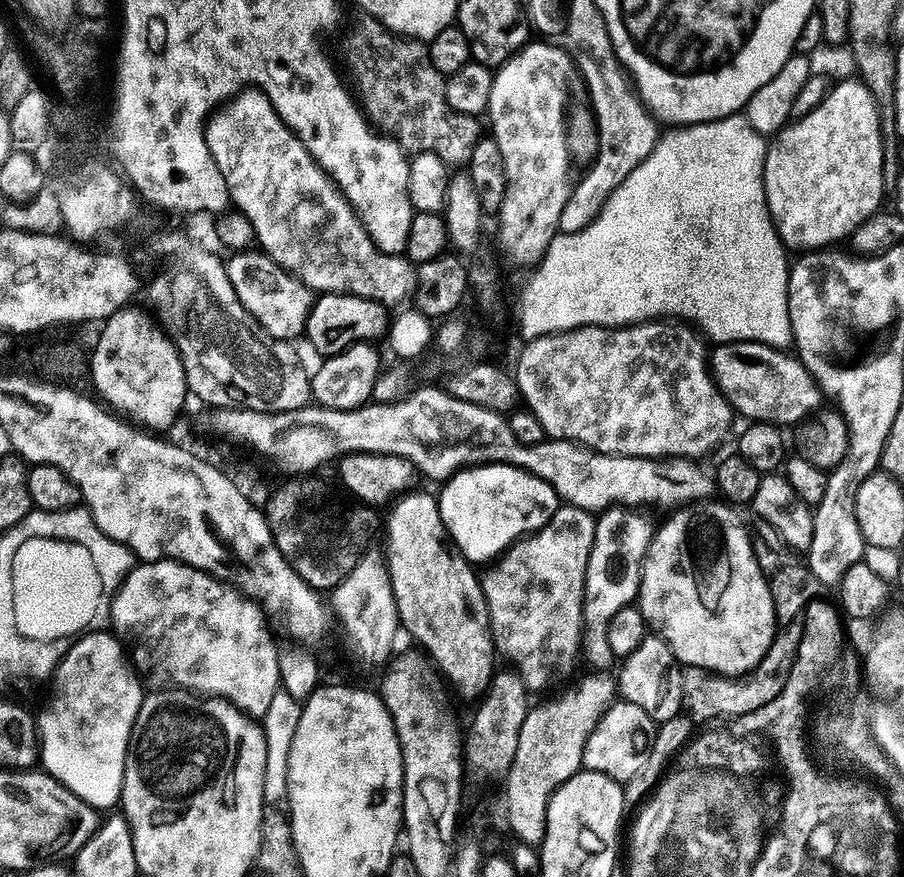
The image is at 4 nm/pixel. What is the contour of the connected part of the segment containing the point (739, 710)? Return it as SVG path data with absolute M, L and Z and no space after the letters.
M799 619L795 620L785 620L776 629L776 636L770 642L770 650L766 650L766 654L762 658L762 662L758 662L758 666L752 669L751 672L745 672L742 676L722 676L714 672L707 672L705 668L699 668L698 666L687 666L679 673L678 683L680 685L680 702L683 711L687 713L693 721L699 722L699 720L712 720L708 722L716 722L719 716L724 716L723 718L735 718L741 716L742 714L750 714L750 710L758 710L762 706L766 706L766 702L774 702L774 698L778 698L778 694L782 694L782 686L786 686L786 678L790 674L790 670L794 666L794 658L798 654L798 642L802 638L802 623Z

